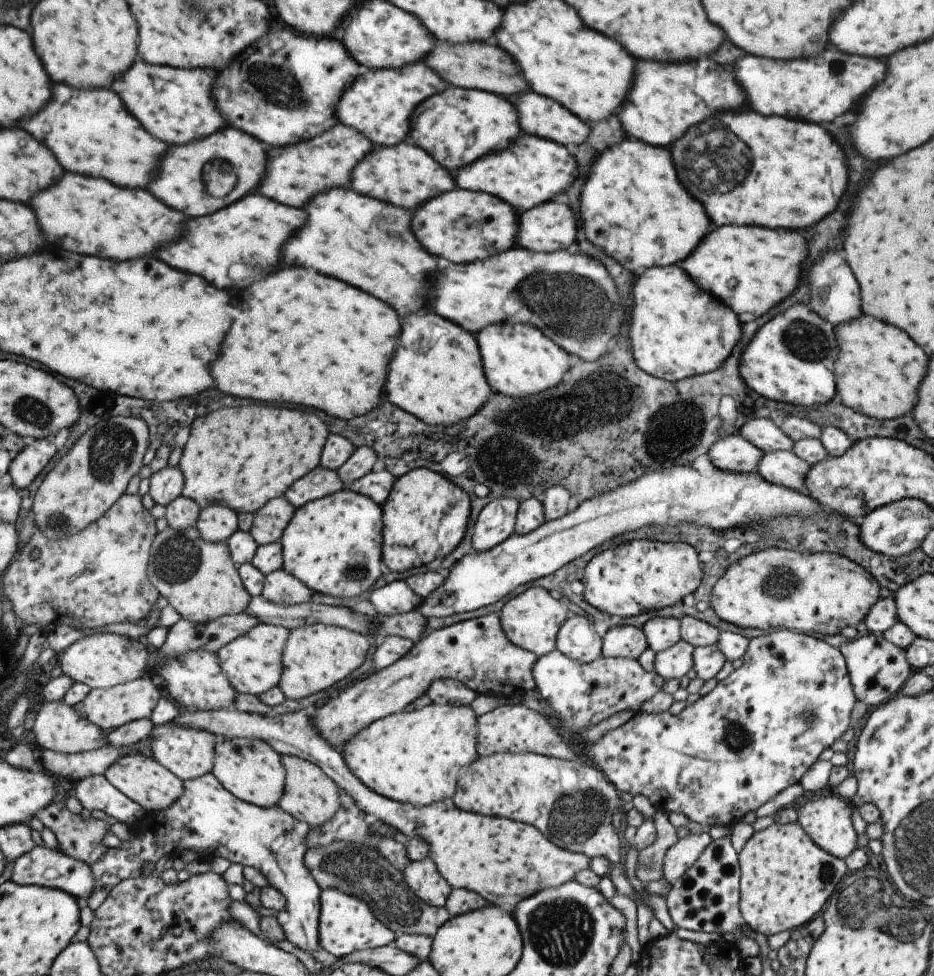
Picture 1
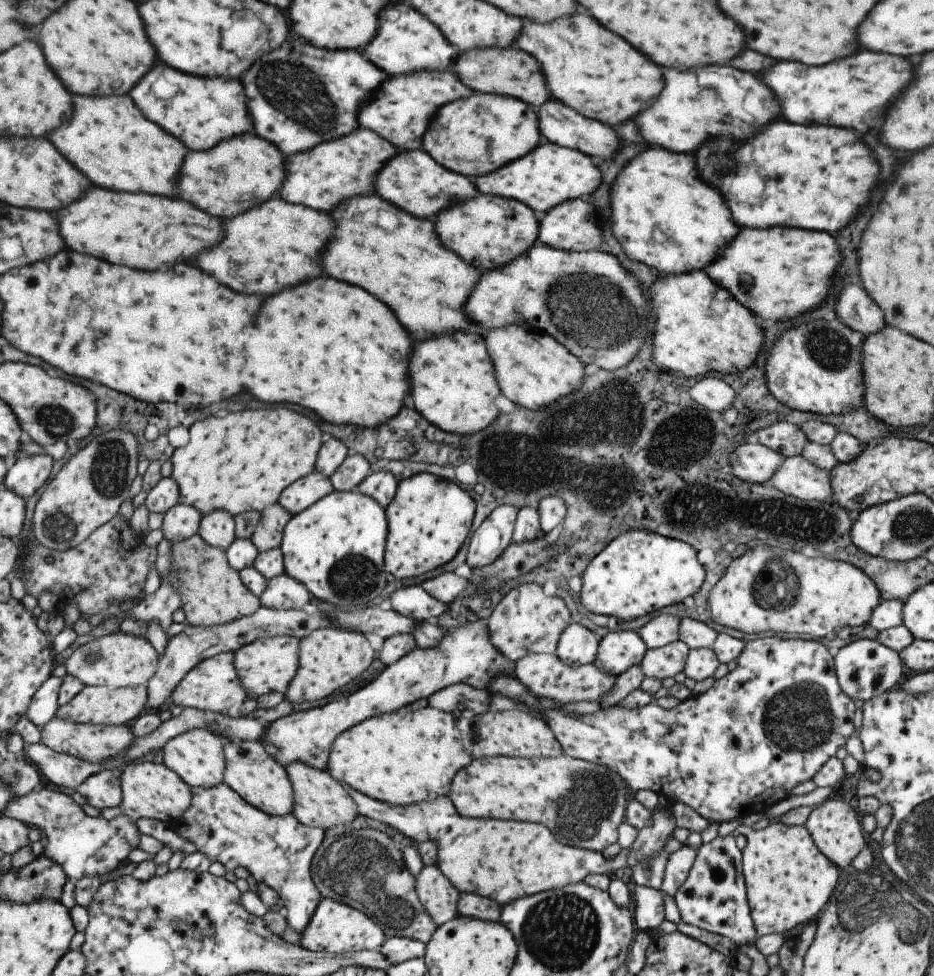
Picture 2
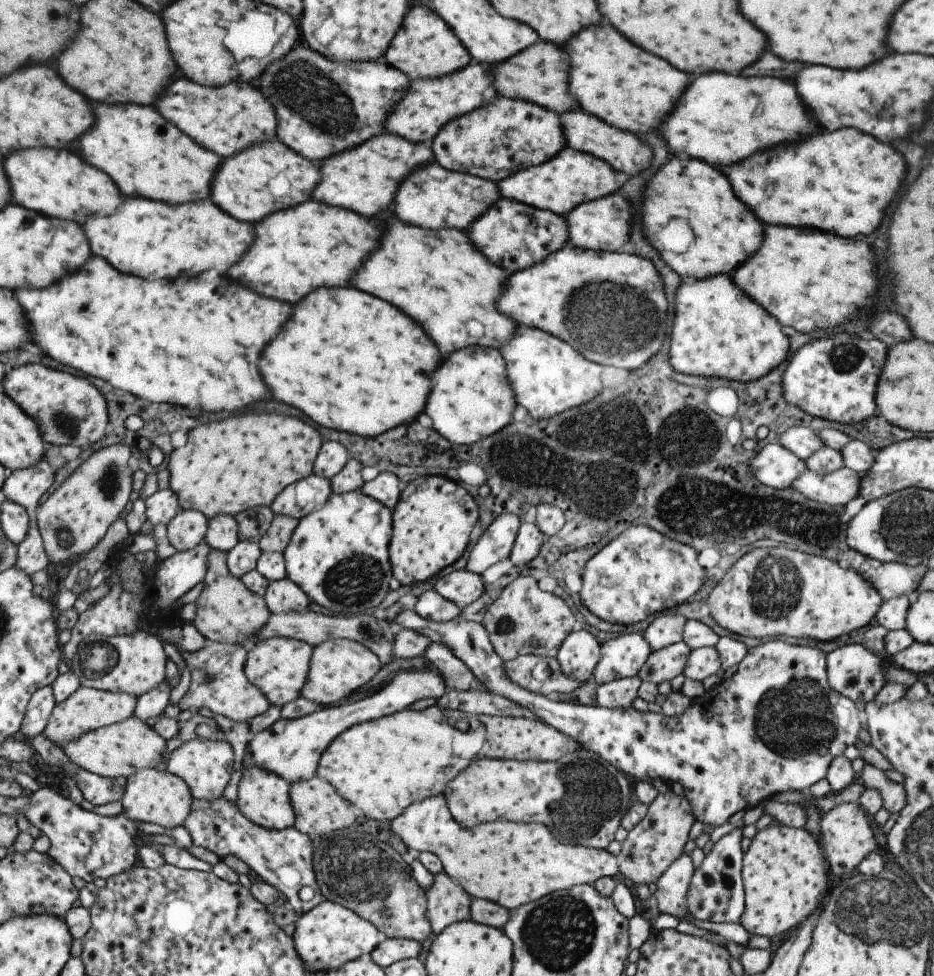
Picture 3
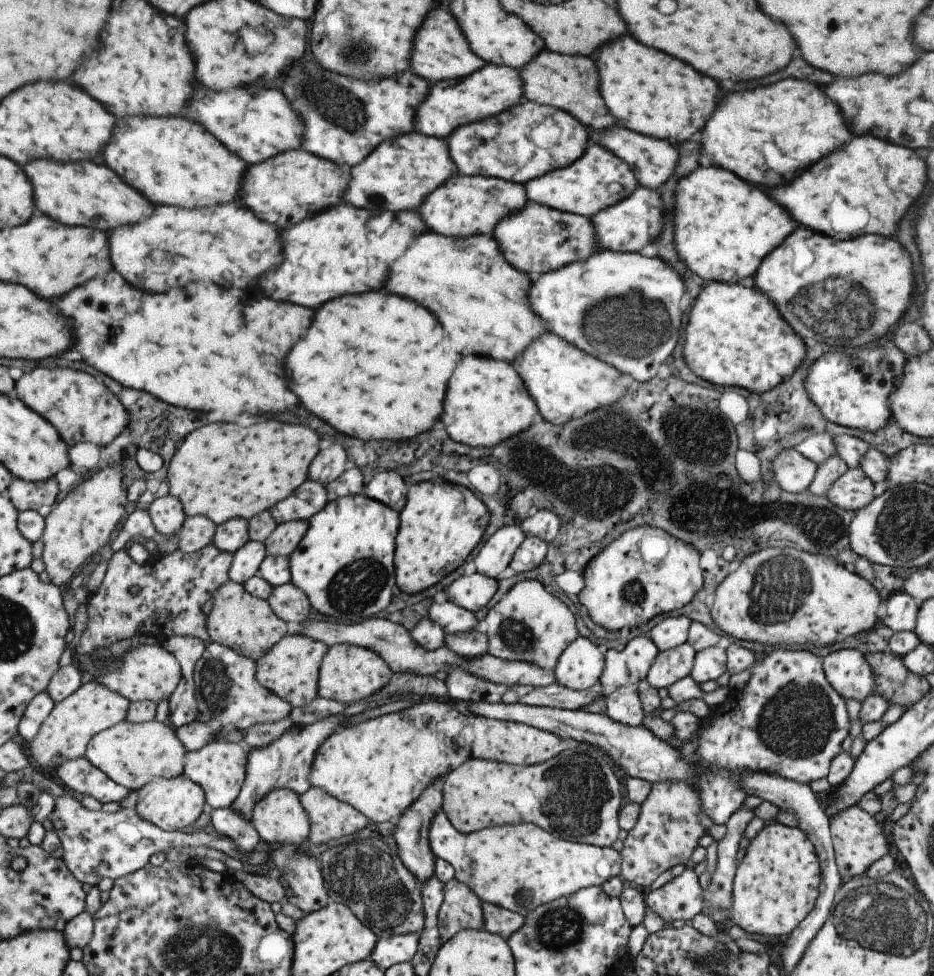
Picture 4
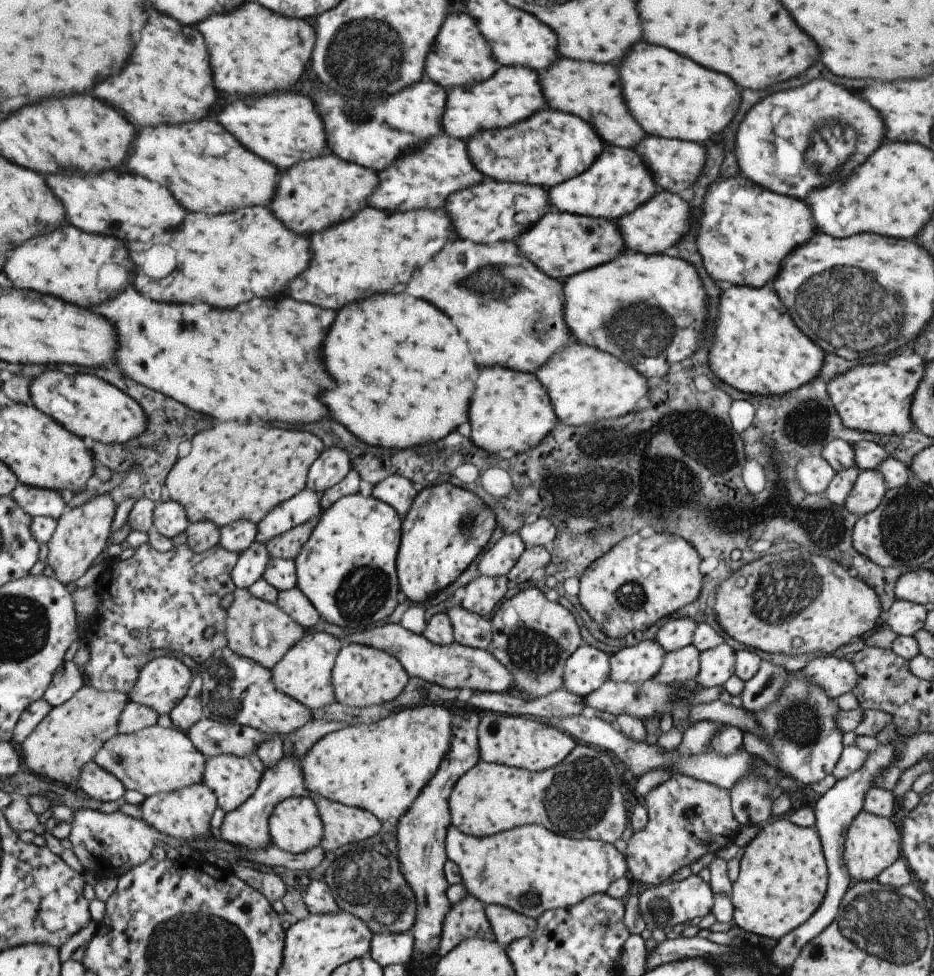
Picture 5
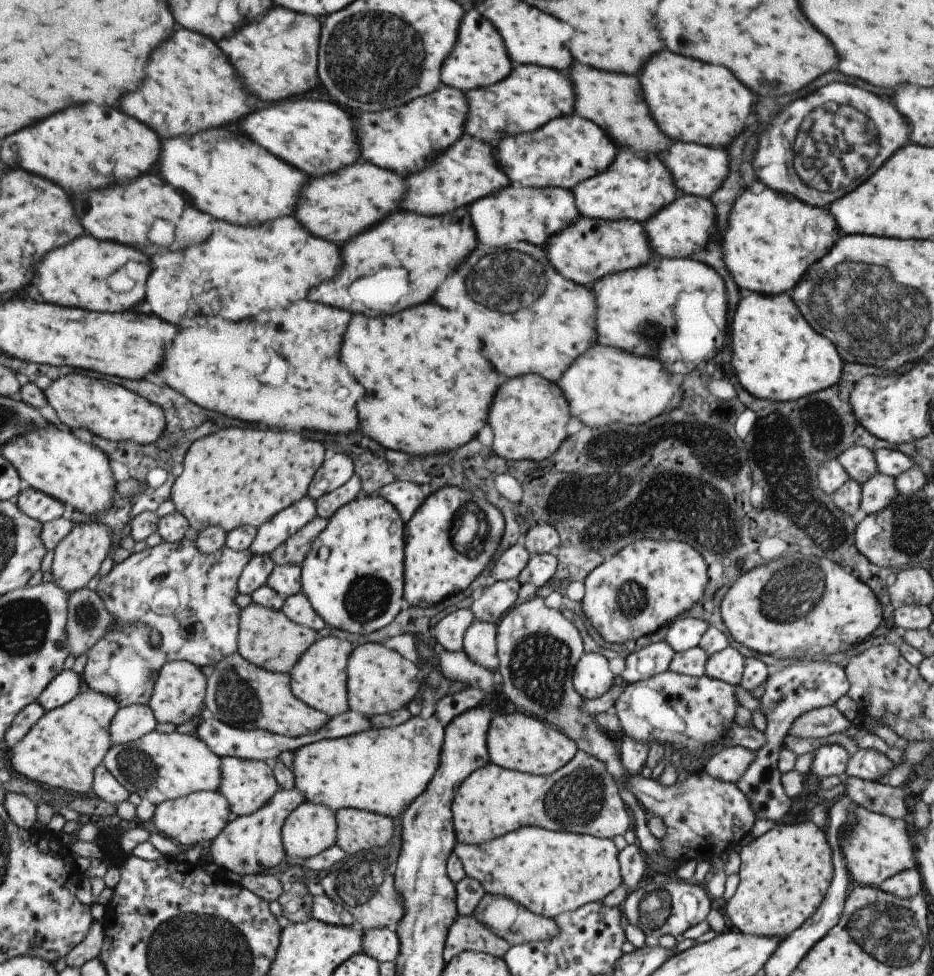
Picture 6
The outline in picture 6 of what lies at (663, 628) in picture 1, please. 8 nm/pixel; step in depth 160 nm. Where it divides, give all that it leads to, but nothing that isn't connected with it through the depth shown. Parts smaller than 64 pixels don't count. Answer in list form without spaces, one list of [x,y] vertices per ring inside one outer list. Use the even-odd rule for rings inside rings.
[[[677,618],[667,628],[664,642],[677,653],[698,647],[703,632],[707,629],[703,620],[695,618]]]

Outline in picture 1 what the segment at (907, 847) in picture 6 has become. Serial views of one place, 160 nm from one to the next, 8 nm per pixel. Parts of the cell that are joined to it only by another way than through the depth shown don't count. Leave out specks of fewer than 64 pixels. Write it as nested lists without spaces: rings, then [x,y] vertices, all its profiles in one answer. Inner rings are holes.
[[[831,794],[815,800],[807,800],[799,810],[796,811],[796,822],[805,831],[805,834],[821,850],[835,858],[844,860],[844,858],[857,847],[861,839],[852,827],[851,815],[854,814],[854,808],[850,803],[846,803],[841,798]]]

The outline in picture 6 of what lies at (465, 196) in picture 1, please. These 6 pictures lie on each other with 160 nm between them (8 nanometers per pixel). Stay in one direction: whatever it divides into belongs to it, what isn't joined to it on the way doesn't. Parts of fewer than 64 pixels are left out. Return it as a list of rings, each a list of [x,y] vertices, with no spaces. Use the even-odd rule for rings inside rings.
[[[578,217],[570,226],[565,226],[546,240],[546,244],[541,247],[551,263],[555,267],[555,272],[562,278],[573,282],[574,284],[589,287],[597,278],[602,278],[605,274],[613,274],[629,268],[637,268],[645,264],[653,255],[651,247],[647,244],[647,236],[643,232],[643,226],[640,222],[632,220],[597,220],[589,217]]]

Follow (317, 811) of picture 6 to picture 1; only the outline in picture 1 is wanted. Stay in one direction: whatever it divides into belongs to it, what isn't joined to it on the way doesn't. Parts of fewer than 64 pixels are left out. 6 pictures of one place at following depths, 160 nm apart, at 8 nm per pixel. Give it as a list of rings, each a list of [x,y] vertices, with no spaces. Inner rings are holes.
[[[216,736],[211,774],[235,798],[258,807],[278,804],[284,787],[284,768],[280,754],[265,741],[254,738],[225,738]]]

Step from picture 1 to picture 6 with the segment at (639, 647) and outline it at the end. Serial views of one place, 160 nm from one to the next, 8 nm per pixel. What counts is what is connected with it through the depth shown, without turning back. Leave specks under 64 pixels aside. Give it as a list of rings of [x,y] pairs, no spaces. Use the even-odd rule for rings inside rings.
[[[664,641],[649,644],[638,652],[624,655],[625,666],[619,676],[626,684],[651,678],[667,671],[674,654]]]

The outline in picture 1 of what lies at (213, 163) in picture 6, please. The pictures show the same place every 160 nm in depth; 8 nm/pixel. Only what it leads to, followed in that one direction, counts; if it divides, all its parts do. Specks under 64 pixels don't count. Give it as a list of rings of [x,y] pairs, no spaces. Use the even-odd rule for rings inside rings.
[[[57,84],[53,90],[53,102],[33,116],[31,122],[25,122],[25,130],[35,134],[39,142],[47,142],[69,172],[107,178],[115,182],[115,186],[145,188],[149,178],[155,176],[167,144],[145,132],[143,126],[123,108],[123,102],[113,90],[95,88],[89,92],[67,84]]]

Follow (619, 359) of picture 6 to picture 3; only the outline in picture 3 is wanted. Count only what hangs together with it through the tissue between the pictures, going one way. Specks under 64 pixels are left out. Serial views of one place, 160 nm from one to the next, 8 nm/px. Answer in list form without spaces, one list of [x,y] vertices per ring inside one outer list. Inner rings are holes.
[[[518,325],[516,336],[508,341],[499,352],[505,362],[506,380],[511,388],[517,405],[520,405],[533,418],[551,418],[571,406],[579,406],[591,398],[595,398],[602,391],[599,376],[603,365],[587,361],[577,350],[559,338],[534,327]]]

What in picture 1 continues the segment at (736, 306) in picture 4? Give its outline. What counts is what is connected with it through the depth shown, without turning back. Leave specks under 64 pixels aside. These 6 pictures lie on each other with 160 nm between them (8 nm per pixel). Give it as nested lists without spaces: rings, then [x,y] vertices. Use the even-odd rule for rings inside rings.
[[[680,266],[650,267],[634,278],[629,330],[634,363],[647,374],[678,381],[719,368],[740,340],[742,323],[711,294],[703,292]]]

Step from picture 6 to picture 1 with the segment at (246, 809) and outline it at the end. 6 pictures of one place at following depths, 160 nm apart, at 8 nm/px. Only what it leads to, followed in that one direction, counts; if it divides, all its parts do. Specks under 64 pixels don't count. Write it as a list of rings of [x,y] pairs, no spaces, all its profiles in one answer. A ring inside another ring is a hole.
[[[166,722],[155,725],[150,731],[152,738],[150,749],[153,759],[162,763],[171,774],[178,775],[182,781],[199,778],[204,774],[211,773],[214,761],[215,736],[208,731],[182,727],[178,723]]]

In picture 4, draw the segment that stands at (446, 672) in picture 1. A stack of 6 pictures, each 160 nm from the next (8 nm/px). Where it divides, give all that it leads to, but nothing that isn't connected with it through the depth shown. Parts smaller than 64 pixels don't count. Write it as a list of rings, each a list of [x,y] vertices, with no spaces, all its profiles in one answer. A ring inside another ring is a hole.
[[[350,712],[343,714],[331,714],[327,718],[319,718],[317,722],[305,725],[292,725],[287,732],[283,732],[280,738],[275,738],[271,744],[261,746],[261,748],[248,748],[247,756],[245,756],[245,778],[243,784],[239,788],[237,798],[230,805],[235,808],[235,812],[239,812],[245,820],[251,818],[251,810],[258,802],[271,790],[275,788],[287,788],[295,795],[303,794],[310,788],[309,772],[311,772],[311,764],[317,753],[317,749],[324,740],[331,734],[343,728],[345,718],[349,718]]]

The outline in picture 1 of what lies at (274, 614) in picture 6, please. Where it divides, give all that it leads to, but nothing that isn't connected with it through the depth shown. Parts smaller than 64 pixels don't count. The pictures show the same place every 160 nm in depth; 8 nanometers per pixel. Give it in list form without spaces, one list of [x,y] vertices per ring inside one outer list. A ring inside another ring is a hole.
[[[166,527],[155,534],[149,549],[146,577],[167,599],[180,618],[203,624],[223,615],[241,613],[250,601],[236,566],[231,560],[226,541],[205,542],[195,527],[173,530]]]

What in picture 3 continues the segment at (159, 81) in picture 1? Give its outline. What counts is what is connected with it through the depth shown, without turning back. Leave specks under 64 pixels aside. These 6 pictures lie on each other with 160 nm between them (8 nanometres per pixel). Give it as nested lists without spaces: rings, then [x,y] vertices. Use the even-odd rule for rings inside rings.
[[[185,78],[169,84],[169,88],[159,96],[159,102],[155,102],[155,108],[163,118],[167,118],[167,122],[175,122],[181,132],[223,159],[246,150],[247,146],[271,141],[275,134],[275,112],[271,106],[257,88],[245,82],[205,88]]]

